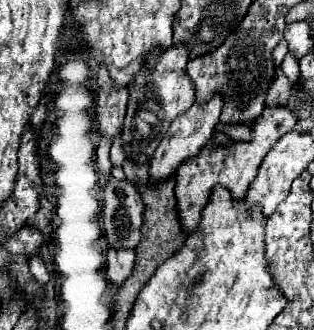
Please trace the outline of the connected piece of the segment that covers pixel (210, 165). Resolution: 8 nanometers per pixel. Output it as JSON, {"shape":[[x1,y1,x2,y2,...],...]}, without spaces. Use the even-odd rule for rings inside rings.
{"shape":[[265,107,265,115,257,119,251,127,251,139,249,141,229,141,225,147,211,139,205,143,205,147,199,151,197,157,191,157,189,161,181,163,177,169,177,185,175,185,175,197,177,197,177,207,179,207,179,217,181,225,185,227,187,233,195,231,199,221,201,221,201,211,207,205,207,199,213,191,215,185,225,185,231,189,233,199,243,199,249,183,255,179,257,169,267,155,267,151,287,133,293,129,297,123,295,113,289,107]]}

